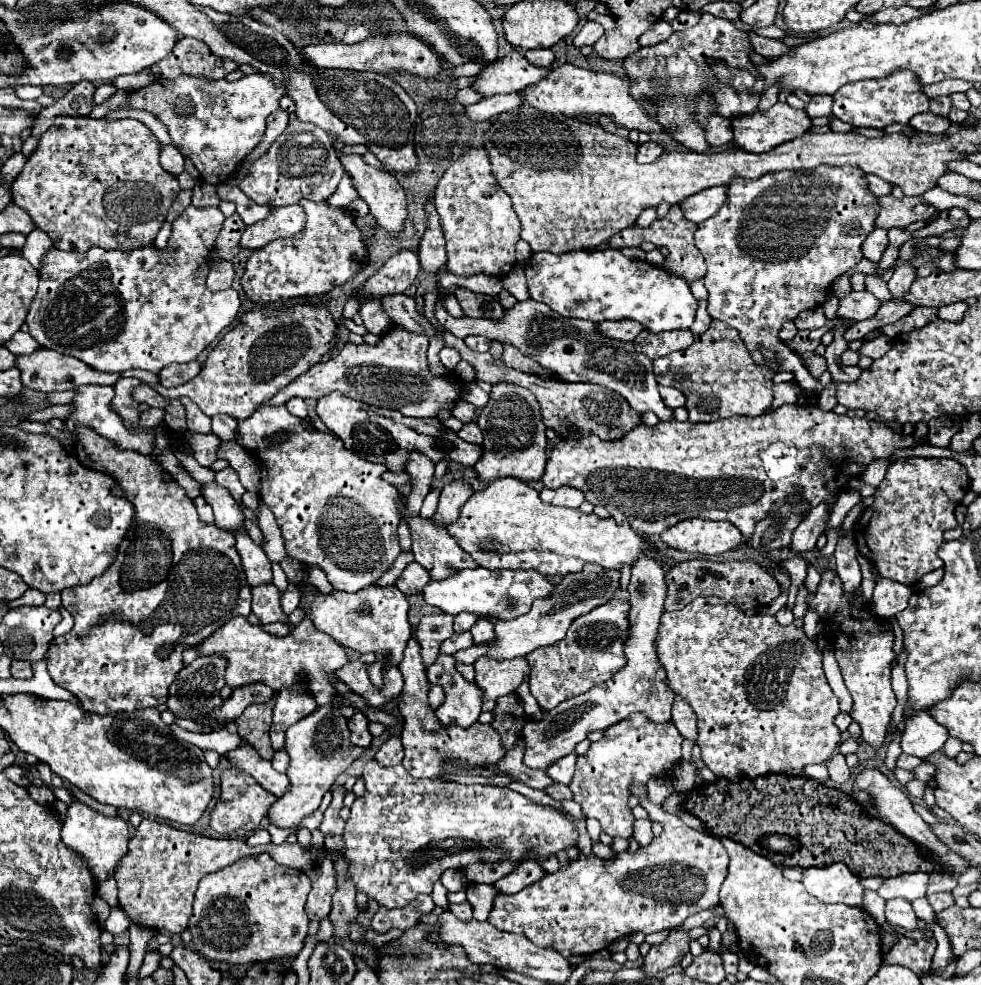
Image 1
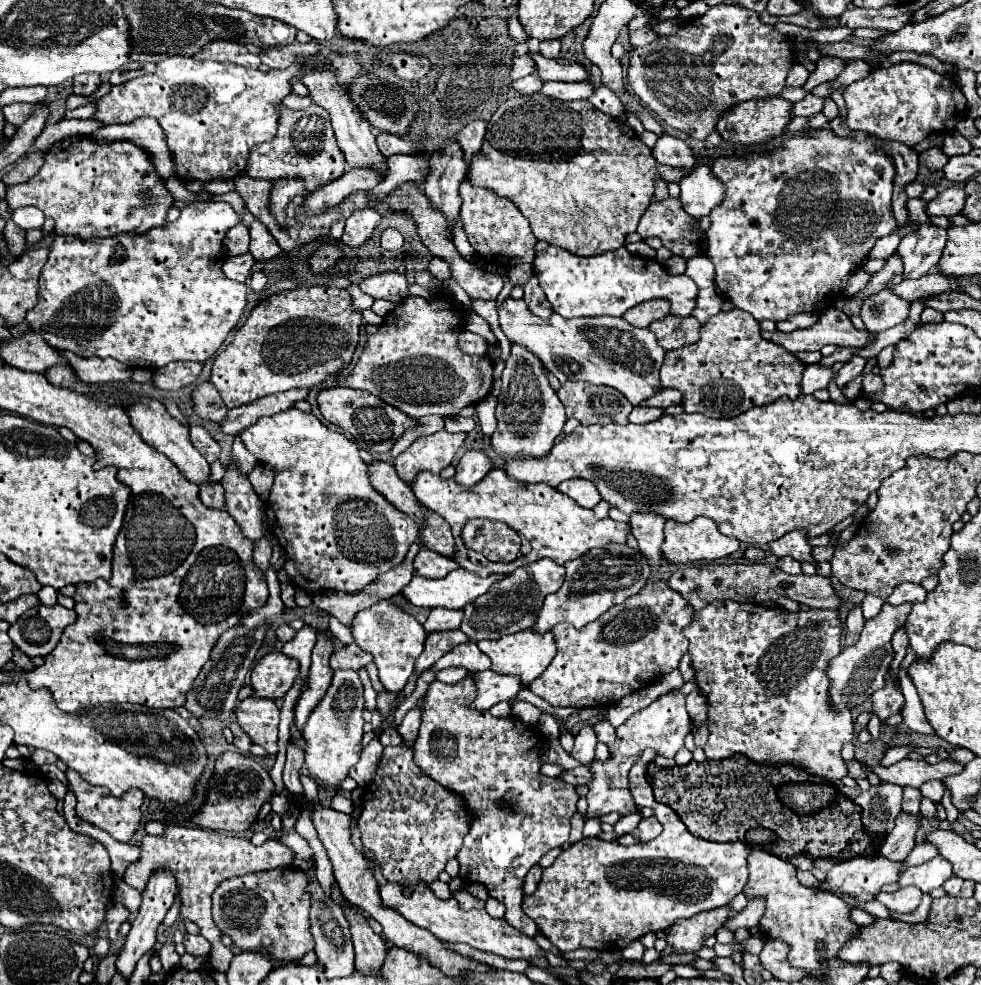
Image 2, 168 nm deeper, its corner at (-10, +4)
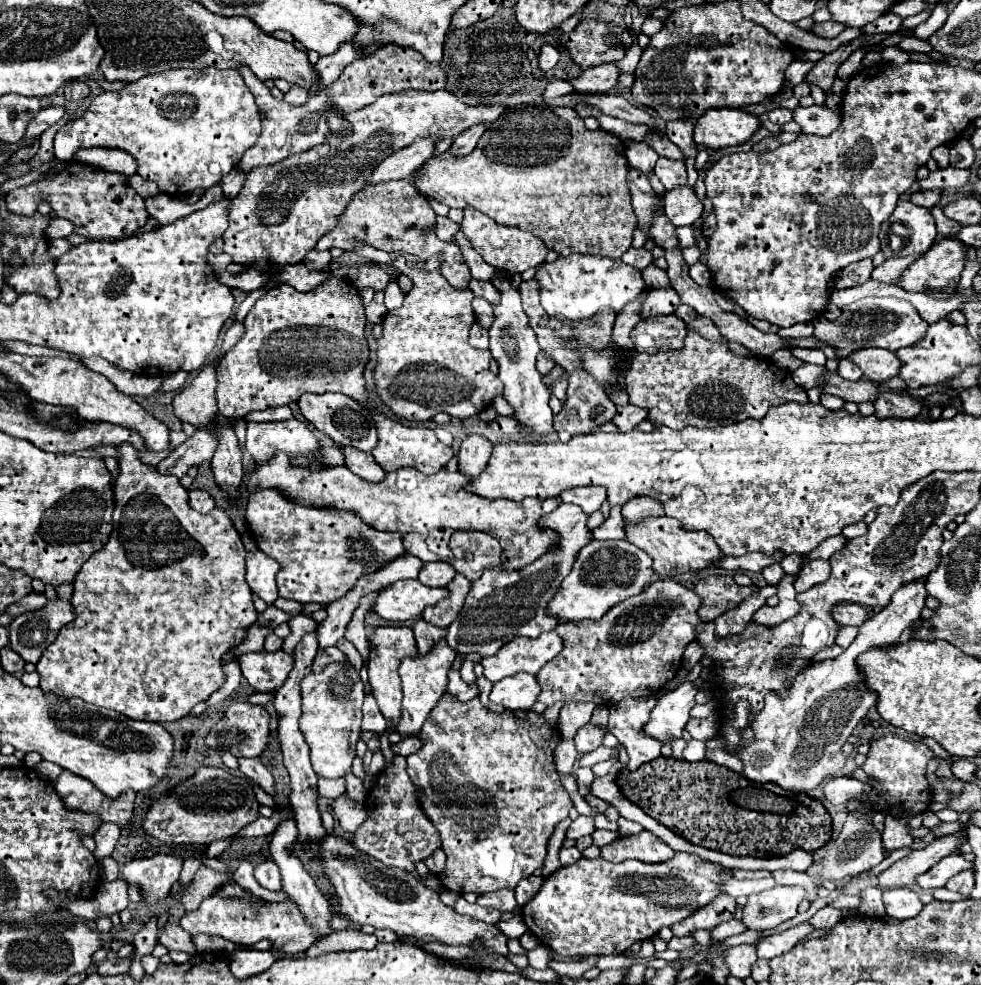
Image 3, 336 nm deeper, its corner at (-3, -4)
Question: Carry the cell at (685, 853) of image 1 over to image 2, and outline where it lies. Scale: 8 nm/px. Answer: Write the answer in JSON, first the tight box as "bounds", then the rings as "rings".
{"bounds":[524,749,748,953],"rings":[[[646,749],[632,765],[628,779],[636,805],[652,807],[664,825],[662,835],[648,843],[628,847],[598,837],[582,839],[570,849],[564,849],[556,861],[544,869],[538,889],[532,895],[524,895],[524,913],[562,953],[580,947],[620,951],[650,931],[666,931],[676,919],[724,907],[742,893],[748,881],[746,843],[716,843],[694,837],[668,805],[654,799],[646,773],[654,757],[656,751]]]}

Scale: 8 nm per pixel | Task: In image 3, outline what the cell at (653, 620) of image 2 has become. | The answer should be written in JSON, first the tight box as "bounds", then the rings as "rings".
{"bounds":[537,581,703,707],"rings":[[[655,581],[639,595],[633,595],[617,603],[599,621],[571,621],[557,625],[555,631],[563,639],[565,647],[553,661],[549,661],[549,665],[541,667],[541,673],[537,673],[537,681],[541,685],[539,701],[543,701],[549,707],[561,699],[593,701],[595,705],[611,707],[625,697],[655,695],[681,669],[683,651],[695,639],[697,625],[703,621],[697,613],[699,607],[701,599],[695,597],[693,589],[675,581]]]}

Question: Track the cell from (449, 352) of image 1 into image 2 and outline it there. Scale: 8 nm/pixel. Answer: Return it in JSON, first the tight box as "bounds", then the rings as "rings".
{"bounds":[458,331,486,355],"rings":[[[460,331],[460,337],[458,337],[458,345],[460,345],[460,351],[462,353],[470,353],[470,355],[486,355],[486,339],[482,339],[480,335],[476,333],[470,333],[470,331]]]}

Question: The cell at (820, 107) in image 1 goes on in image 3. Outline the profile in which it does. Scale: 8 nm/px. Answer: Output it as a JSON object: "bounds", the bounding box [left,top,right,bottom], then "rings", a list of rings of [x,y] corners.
{"bounds":[767,109,793,125],"rings":[[[771,109],[771,111],[767,113],[767,117],[769,117],[769,121],[779,123],[779,125],[783,125],[783,123],[787,123],[787,121],[793,119],[793,115],[791,115],[789,109]]]}

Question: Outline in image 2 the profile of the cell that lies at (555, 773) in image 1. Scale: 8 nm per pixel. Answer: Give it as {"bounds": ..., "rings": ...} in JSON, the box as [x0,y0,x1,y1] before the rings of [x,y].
{"bounds":[572,727,598,765],"rings":[[[582,727],[580,733],[574,737],[574,749],[572,749],[572,757],[576,761],[580,761],[582,765],[590,765],[594,759],[594,747],[596,747],[598,739],[592,731],[592,727]]]}

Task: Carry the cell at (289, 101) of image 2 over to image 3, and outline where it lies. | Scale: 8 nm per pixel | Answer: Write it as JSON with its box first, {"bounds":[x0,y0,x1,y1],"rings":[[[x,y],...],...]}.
{"bounds":[285,85,307,105],"rings":[[[291,85],[291,89],[285,93],[285,101],[291,105],[303,105],[307,101],[307,89],[301,89],[299,85]]]}

